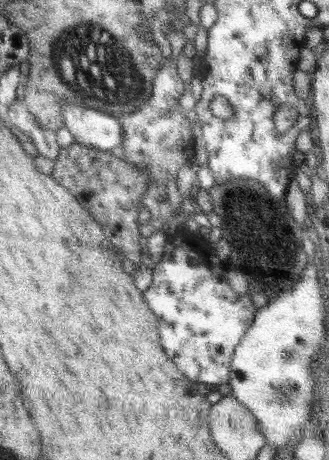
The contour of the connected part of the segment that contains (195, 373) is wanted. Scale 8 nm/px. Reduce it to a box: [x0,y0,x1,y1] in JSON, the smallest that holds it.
[142,223,257,384]

